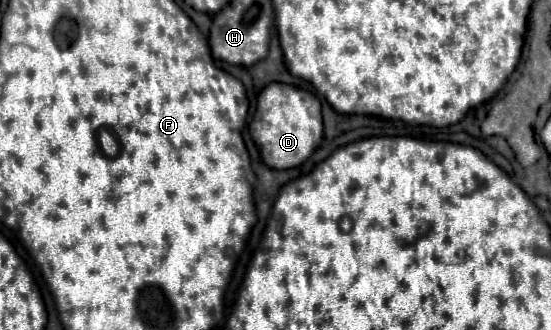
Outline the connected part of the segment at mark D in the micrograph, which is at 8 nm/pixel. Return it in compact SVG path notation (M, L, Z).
M271 83L257 99L257 115L249 125L251 137L257 143L261 157L271 169L293 169L305 163L323 137L323 119L319 99L303 89Z

